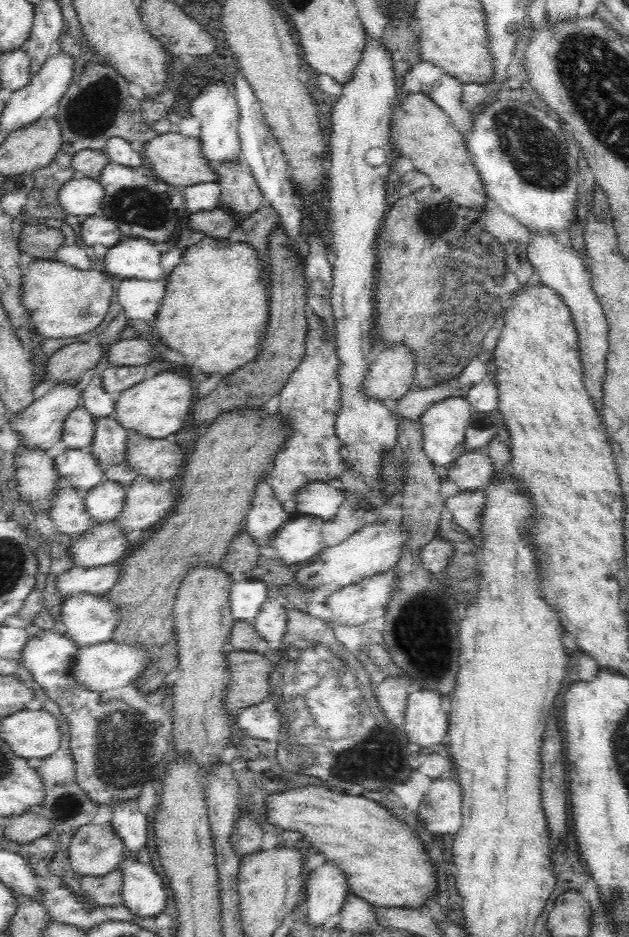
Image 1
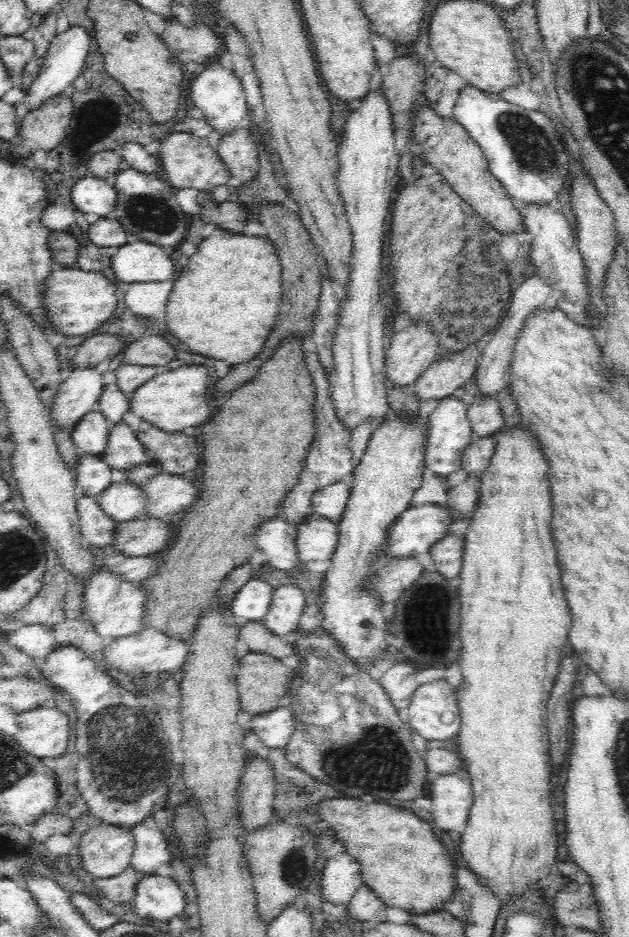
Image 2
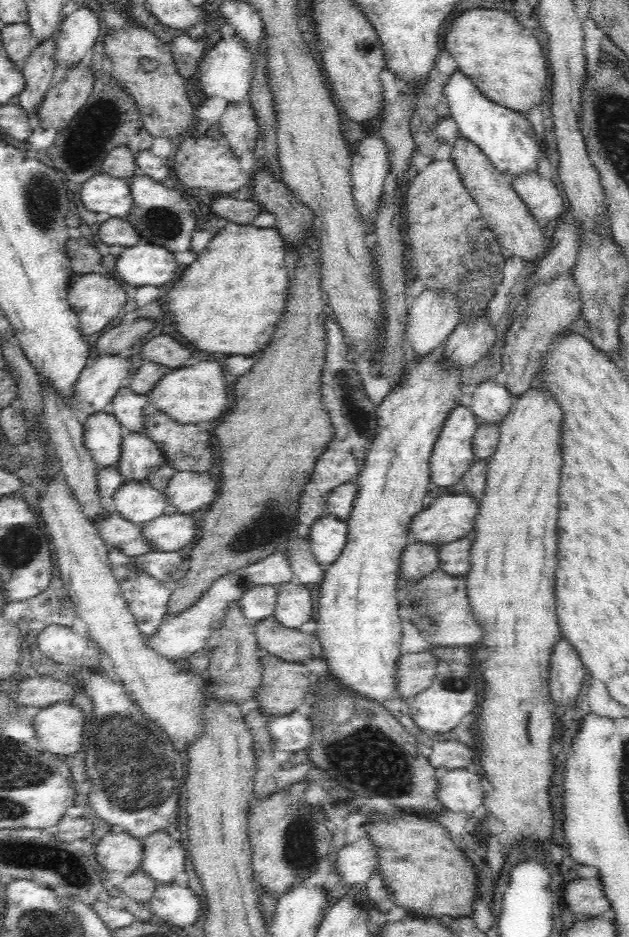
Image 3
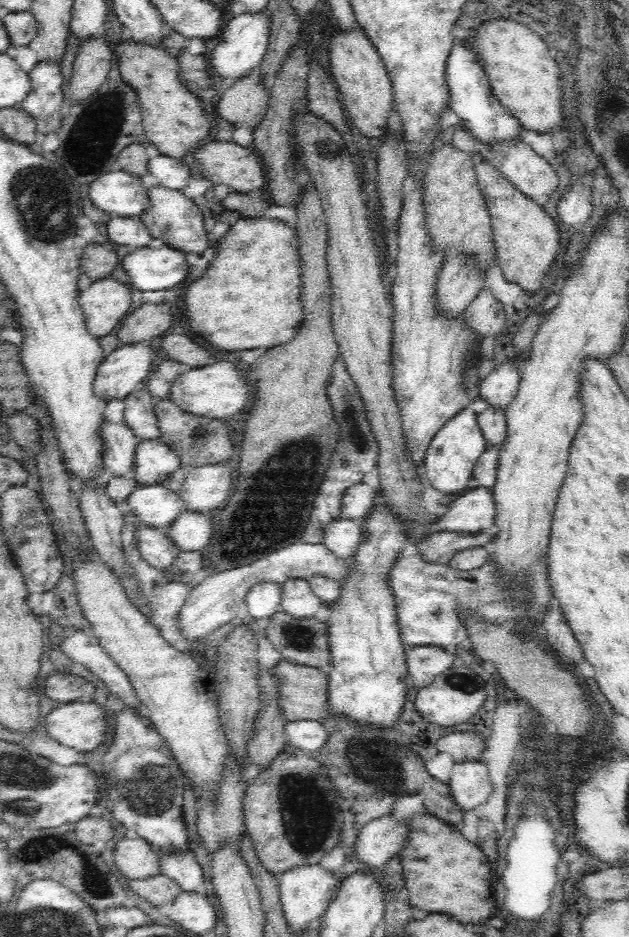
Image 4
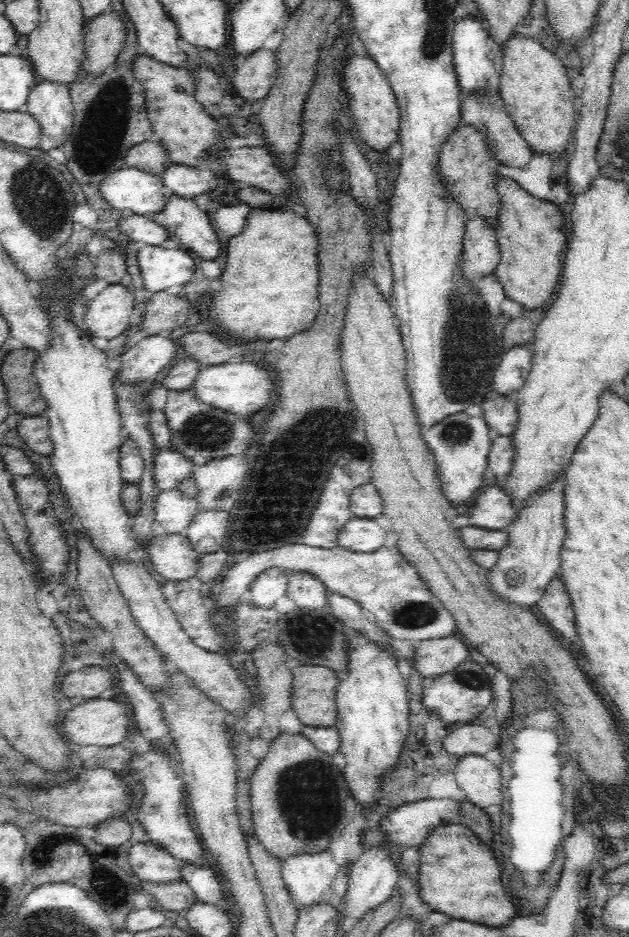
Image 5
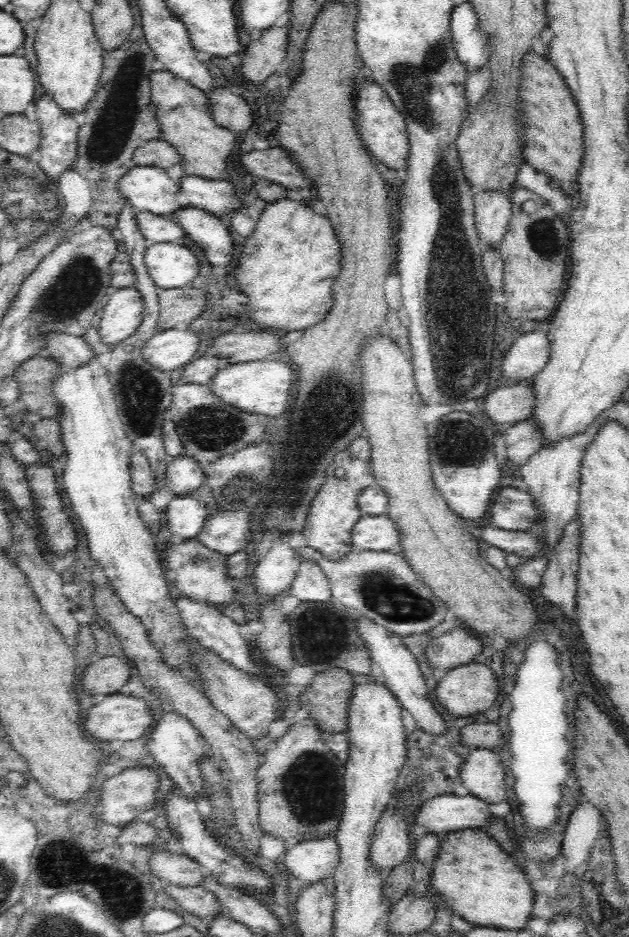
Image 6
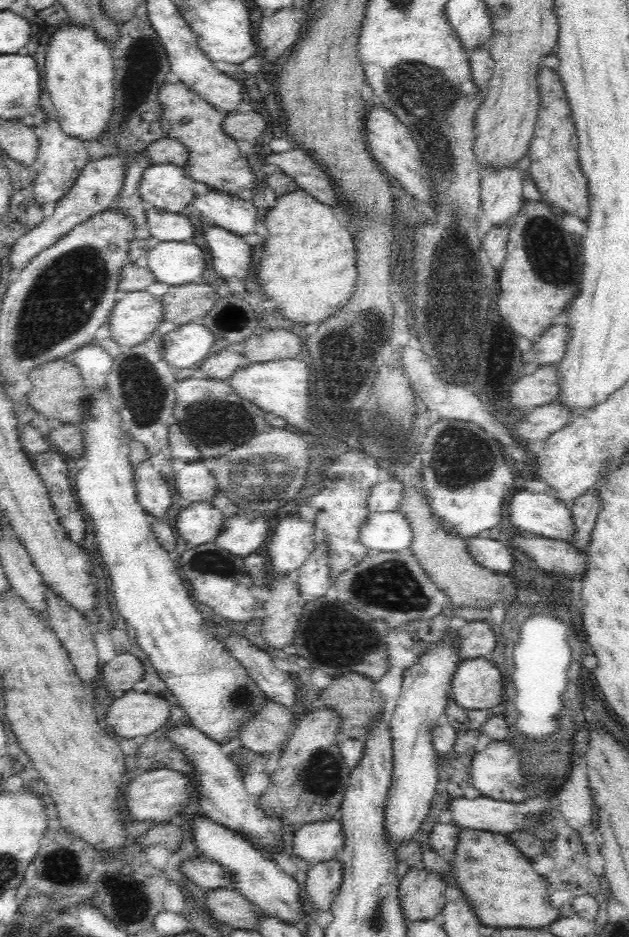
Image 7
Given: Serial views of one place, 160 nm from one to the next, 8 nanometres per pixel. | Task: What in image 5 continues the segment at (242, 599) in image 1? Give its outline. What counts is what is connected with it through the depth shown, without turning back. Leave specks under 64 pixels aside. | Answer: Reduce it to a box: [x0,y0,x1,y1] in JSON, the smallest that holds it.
[249,568,288,609]

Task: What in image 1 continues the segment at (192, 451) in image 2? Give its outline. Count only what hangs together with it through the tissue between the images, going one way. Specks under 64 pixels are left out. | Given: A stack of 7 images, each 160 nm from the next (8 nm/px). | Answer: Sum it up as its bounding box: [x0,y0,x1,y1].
[125,434,186,483]

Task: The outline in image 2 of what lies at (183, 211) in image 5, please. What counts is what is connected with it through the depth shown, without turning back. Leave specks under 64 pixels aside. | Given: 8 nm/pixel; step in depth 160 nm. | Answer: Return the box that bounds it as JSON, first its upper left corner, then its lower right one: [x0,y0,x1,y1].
[111,168,186,247]

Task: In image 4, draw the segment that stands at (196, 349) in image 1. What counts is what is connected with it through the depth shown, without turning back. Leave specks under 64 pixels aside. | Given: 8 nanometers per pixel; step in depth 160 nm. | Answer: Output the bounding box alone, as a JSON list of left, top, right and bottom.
[182,192,302,350]

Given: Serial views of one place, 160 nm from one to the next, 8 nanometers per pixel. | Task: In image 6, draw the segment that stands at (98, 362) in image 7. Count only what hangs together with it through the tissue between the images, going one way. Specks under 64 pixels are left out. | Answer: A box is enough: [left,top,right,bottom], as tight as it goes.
[43,332,94,368]

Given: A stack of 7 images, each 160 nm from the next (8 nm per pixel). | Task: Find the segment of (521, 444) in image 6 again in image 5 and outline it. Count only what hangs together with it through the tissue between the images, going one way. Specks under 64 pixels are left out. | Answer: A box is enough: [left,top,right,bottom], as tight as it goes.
[487,436,515,487]

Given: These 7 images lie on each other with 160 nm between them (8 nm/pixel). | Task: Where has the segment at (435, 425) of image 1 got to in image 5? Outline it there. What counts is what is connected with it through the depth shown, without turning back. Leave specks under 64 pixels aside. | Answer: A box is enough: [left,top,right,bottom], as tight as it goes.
[423,412,493,507]

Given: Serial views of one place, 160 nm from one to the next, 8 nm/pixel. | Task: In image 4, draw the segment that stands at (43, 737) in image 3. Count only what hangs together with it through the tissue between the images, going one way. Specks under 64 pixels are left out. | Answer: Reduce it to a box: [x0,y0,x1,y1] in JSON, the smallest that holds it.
[41,702,108,752]

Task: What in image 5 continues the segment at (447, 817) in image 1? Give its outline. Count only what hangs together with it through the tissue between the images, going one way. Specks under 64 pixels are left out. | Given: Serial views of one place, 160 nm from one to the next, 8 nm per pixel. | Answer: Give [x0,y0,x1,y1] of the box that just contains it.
[456,754,502,809]

